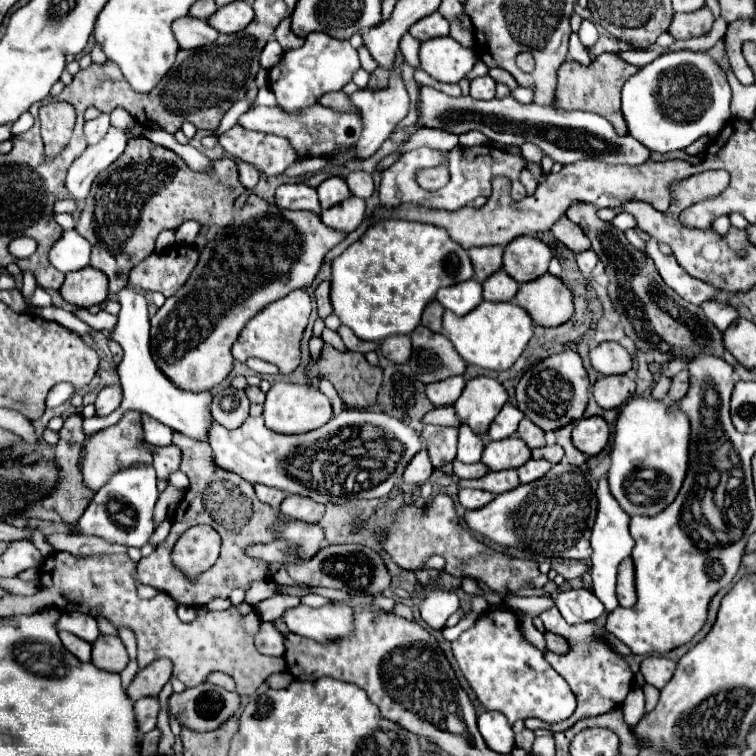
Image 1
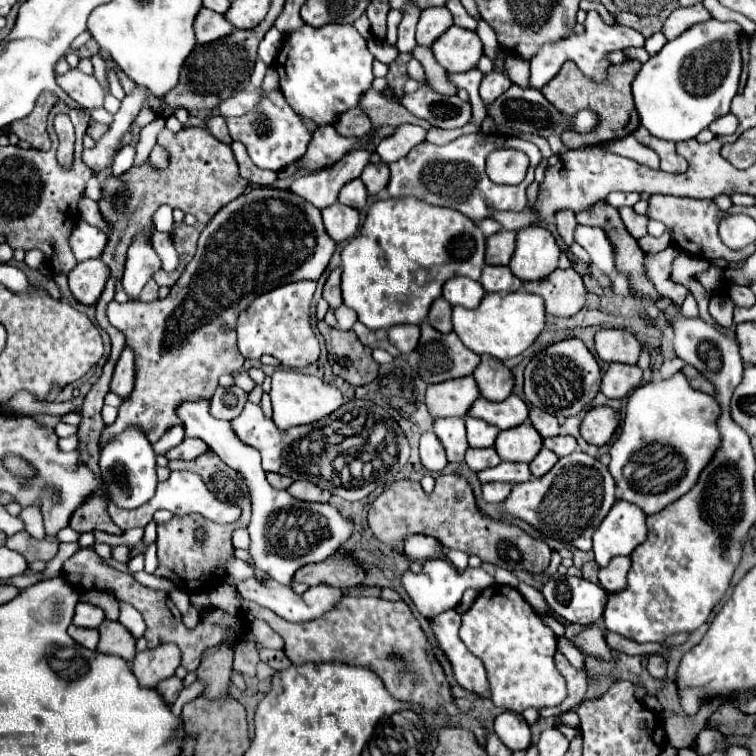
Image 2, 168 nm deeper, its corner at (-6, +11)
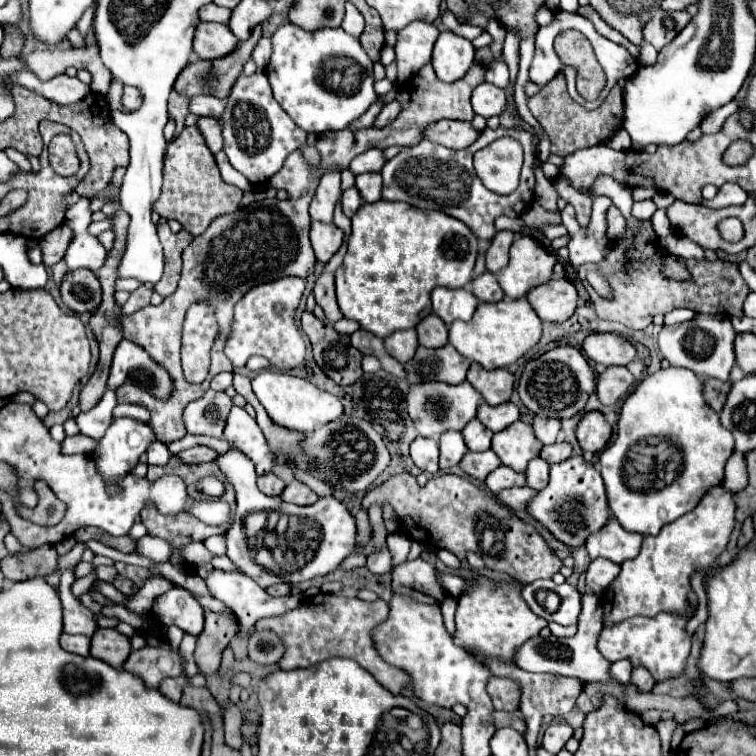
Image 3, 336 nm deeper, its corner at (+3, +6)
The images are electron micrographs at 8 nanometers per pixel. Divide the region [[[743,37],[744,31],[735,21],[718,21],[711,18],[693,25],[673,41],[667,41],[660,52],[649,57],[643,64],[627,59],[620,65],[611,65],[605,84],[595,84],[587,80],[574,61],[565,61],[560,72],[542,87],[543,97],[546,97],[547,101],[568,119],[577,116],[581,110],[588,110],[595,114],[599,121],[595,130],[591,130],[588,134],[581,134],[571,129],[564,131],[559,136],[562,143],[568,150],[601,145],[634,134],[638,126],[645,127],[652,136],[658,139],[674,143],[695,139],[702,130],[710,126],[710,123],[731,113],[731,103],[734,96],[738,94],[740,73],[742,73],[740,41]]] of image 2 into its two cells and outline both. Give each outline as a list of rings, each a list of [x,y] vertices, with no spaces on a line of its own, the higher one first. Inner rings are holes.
[[[711,18],[693,25],[673,41],[667,41],[660,52],[641,64],[640,71],[632,82],[631,91],[640,126],[645,127],[658,139],[678,143],[695,139],[710,123],[731,113],[731,103],[738,94],[742,73],[740,41],[743,37],[744,31],[735,21],[718,21]]]
[[[627,59],[620,65],[613,64],[609,67],[605,84],[595,84],[584,78],[574,61],[569,60],[563,63],[560,72],[542,87],[543,97],[546,97],[547,101],[568,119],[577,116],[581,110],[588,110],[599,119],[598,126],[595,126],[595,130],[591,130],[588,134],[581,134],[571,129],[561,133],[559,137],[568,150],[601,145],[634,134],[634,131],[640,126],[640,118],[634,104],[631,86],[640,68],[641,64],[638,61]]]

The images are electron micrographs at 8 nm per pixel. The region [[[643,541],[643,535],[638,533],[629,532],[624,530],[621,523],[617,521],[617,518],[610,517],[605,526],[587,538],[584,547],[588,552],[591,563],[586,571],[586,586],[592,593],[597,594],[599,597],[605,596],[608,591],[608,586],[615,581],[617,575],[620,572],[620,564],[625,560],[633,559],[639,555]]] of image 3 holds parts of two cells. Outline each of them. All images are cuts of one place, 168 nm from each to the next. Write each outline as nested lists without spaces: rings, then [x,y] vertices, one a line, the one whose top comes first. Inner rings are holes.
[[[610,517],[605,526],[587,538],[584,547],[591,561],[596,558],[606,558],[614,564],[639,555],[643,535],[624,530],[617,518]]]
[[[596,558],[593,560],[586,571],[586,586],[592,593],[599,597],[605,596],[608,586],[615,581],[620,572],[620,565],[614,564],[606,558]]]

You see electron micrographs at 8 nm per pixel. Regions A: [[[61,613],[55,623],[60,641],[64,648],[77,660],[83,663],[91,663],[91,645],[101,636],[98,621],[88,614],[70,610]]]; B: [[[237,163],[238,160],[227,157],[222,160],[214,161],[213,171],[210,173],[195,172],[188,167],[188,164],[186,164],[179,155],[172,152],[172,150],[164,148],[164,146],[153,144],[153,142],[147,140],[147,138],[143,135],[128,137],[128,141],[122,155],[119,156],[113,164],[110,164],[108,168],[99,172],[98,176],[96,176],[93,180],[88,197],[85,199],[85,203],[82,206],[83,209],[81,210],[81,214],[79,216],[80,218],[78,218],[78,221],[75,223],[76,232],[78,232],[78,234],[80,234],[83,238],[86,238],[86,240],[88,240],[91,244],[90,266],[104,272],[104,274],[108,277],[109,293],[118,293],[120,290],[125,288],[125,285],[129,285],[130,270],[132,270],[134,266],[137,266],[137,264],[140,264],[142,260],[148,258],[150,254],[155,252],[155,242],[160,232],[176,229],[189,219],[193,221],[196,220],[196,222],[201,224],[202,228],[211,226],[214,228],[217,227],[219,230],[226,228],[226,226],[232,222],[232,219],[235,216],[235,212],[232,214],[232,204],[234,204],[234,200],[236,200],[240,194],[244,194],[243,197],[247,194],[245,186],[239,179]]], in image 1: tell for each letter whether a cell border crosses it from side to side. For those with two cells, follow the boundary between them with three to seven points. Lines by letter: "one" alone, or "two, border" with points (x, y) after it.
A: two, border (58, 631), (65, 630), (74, 633), (90, 645)
B: one

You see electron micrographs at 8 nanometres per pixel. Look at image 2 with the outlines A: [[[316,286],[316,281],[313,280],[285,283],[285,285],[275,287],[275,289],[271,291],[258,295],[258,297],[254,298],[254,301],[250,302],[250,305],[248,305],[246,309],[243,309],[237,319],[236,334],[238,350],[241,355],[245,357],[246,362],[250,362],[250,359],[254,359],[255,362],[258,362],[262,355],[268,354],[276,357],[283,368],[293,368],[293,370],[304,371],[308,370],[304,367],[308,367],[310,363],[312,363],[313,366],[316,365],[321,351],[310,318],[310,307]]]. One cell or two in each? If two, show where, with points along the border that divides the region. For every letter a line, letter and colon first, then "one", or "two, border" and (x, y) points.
A: one

